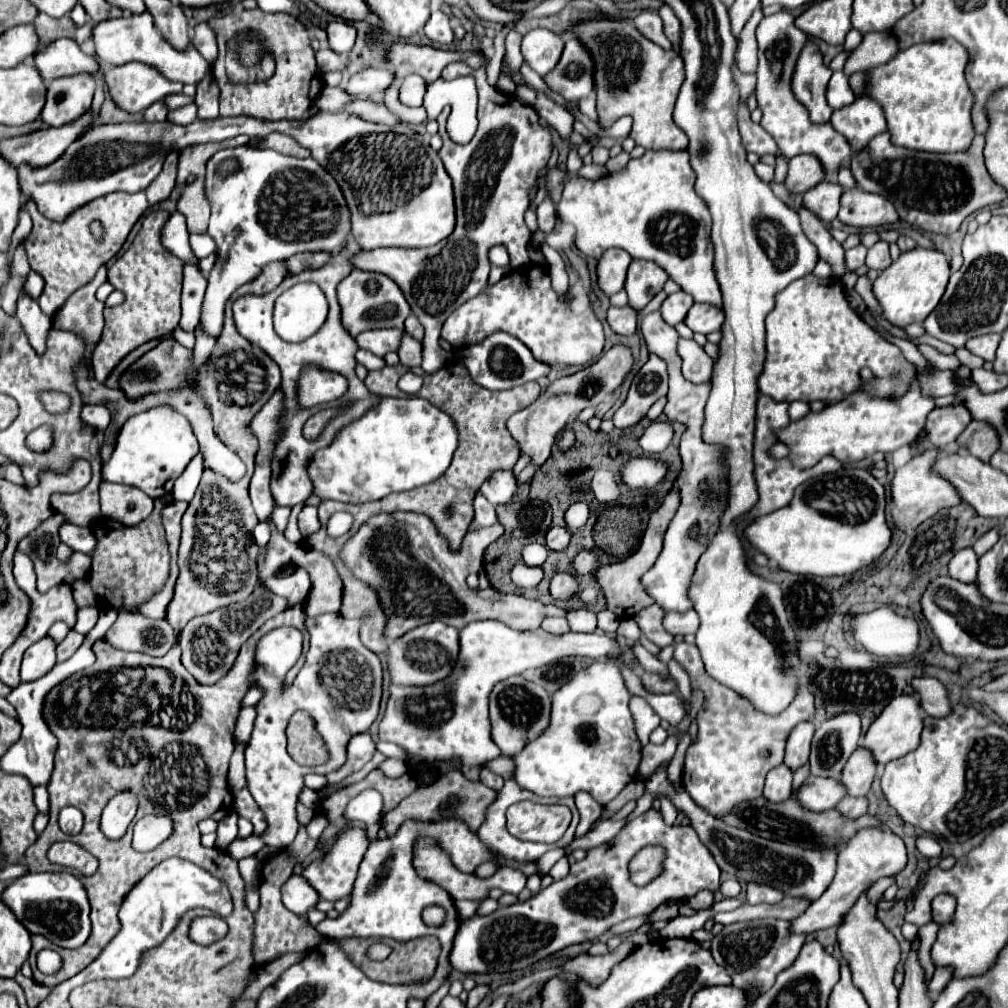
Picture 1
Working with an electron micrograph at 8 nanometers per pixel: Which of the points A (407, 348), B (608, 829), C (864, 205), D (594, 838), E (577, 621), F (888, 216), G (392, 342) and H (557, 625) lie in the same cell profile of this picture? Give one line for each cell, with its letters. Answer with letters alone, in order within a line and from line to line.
A
B D
C F
E
G
H

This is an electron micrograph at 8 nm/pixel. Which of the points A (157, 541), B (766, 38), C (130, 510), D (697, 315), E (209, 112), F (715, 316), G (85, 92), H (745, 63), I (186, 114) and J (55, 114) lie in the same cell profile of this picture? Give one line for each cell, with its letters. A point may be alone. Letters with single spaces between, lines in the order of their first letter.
A
B
C
D F
E
G J
H
I

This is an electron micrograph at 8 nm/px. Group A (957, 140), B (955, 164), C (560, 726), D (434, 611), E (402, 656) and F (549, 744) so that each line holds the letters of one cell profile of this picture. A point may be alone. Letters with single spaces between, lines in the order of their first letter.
A
B
C F
D
E

